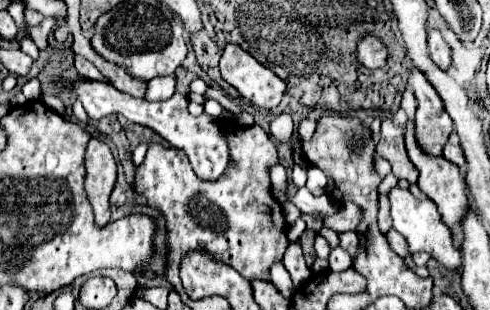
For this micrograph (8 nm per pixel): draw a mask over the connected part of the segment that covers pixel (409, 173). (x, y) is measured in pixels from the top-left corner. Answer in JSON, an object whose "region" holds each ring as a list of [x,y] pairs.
{"region":[[[383,119],[381,125],[381,139],[377,143],[377,153],[381,157],[385,157],[391,167],[393,173],[399,179],[407,179],[411,185],[417,181],[419,171],[415,169],[415,165],[409,161],[407,157],[407,149],[405,149],[405,137],[403,137],[403,125],[395,125],[391,119]]]}

